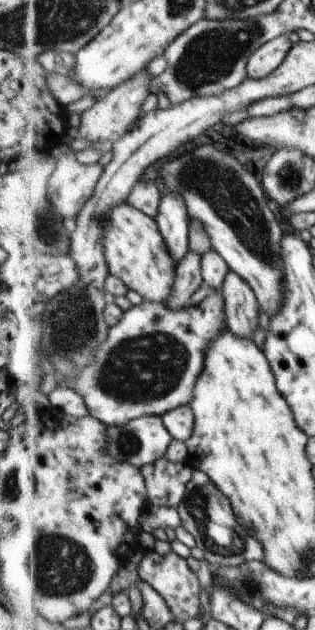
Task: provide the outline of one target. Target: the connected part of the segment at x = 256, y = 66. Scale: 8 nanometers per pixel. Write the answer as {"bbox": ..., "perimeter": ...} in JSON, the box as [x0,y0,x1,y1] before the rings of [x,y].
{"bbox":[248,35,295,79],"perimeter":[[[287,35],[275,38],[259,48],[248,62],[251,79],[265,79],[275,73],[286,62],[295,44]]]}

